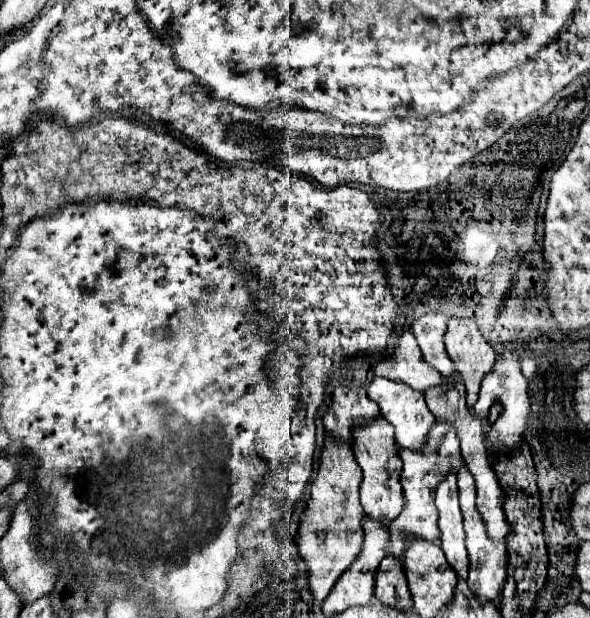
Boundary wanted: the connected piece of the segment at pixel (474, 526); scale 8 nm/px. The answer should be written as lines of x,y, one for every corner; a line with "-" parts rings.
466,466
456,472
458,488
460,488
460,506
464,514
464,530
466,530
466,548
470,554
470,574
468,574
468,588
480,602
494,602
504,586
506,568
508,568
508,548
502,542
490,542
486,538
486,526
482,526
482,518
478,518
478,510
474,506
474,480
470,478

